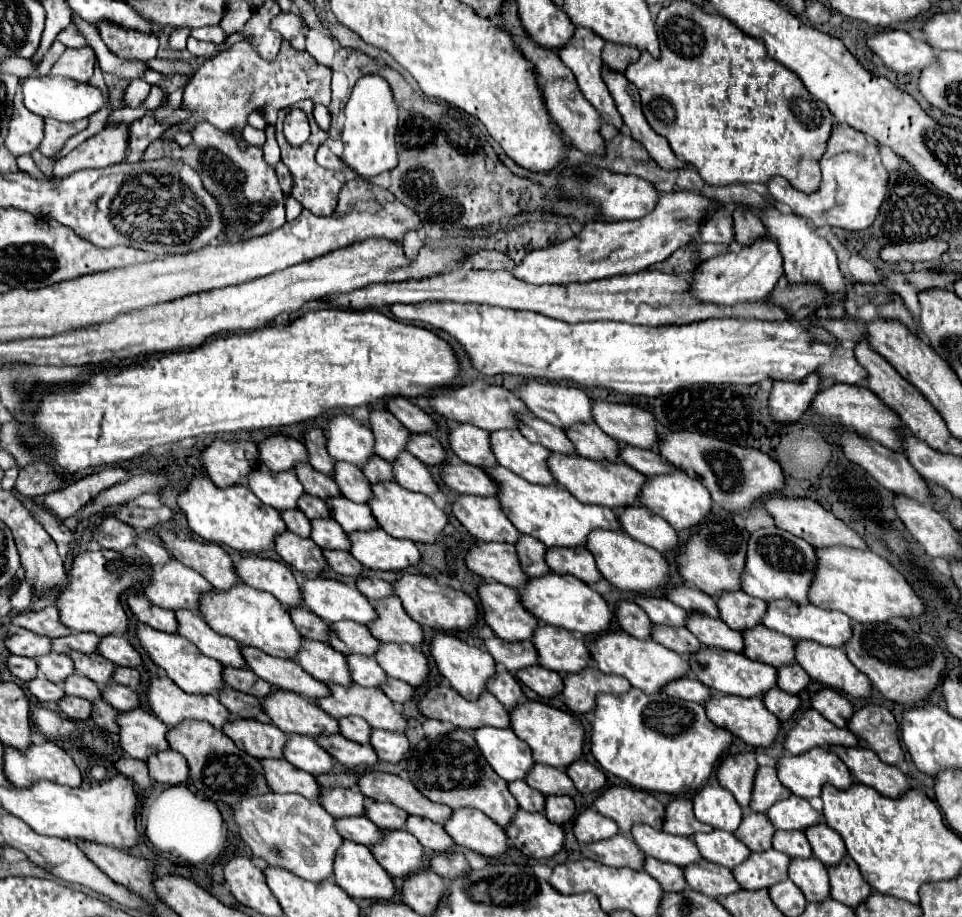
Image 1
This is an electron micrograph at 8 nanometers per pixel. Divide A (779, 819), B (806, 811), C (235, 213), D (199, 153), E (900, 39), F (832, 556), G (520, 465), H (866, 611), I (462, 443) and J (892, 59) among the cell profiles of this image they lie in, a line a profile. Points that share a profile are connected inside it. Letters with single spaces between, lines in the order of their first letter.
A B
C D
E J
F H
G
I

